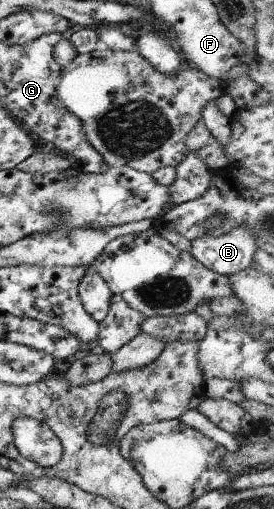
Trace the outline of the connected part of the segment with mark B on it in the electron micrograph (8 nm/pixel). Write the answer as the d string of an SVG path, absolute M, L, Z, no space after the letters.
M240 225L195 239L190 252L207 269L229 277L251 266L258 251L256 229Z

